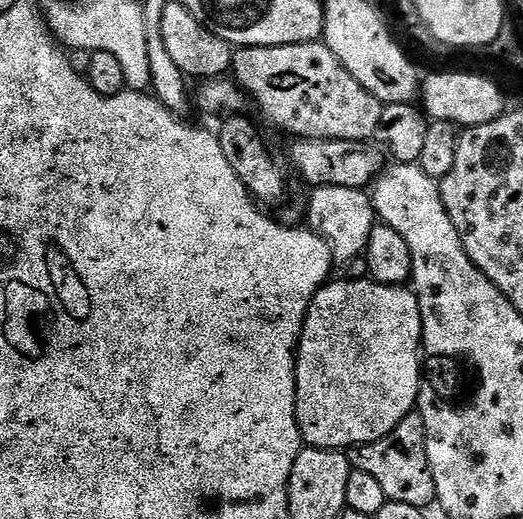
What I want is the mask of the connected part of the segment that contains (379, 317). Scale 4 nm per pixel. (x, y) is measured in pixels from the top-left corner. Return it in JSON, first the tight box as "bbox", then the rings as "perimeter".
{"bbox":[297,279,423,451],"perimeter":[[[333,279],[322,285],[307,311],[301,338],[297,344],[297,422],[299,423],[302,442],[315,449],[348,451],[383,439],[408,413],[417,409],[417,397],[421,394],[423,346],[421,343],[421,312],[419,311],[416,292],[409,287],[381,285],[372,279],[344,280],[336,281]]]}

